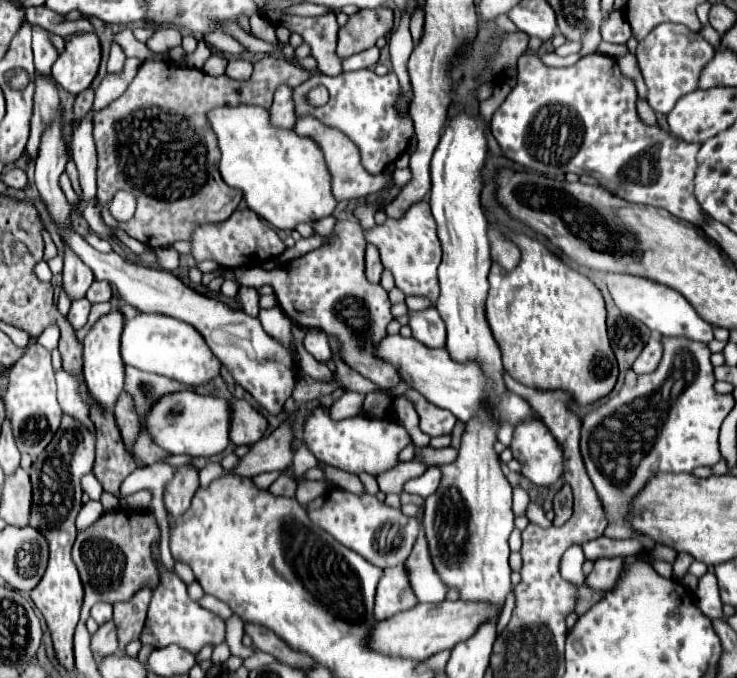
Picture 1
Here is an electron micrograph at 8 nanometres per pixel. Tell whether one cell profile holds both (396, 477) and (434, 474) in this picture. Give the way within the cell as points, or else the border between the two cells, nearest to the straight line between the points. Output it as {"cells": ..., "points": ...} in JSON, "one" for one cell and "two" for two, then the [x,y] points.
{"cells":"two","points":[[402,490],[403,486],[410,479],[421,477],[422,475],[424,475],[424,473],[427,471],[427,466]]}

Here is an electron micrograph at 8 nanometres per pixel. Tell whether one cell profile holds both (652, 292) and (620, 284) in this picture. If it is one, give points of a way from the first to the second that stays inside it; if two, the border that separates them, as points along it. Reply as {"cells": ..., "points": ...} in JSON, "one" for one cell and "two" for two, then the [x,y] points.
{"cells":"one","points":[[634,290]]}

